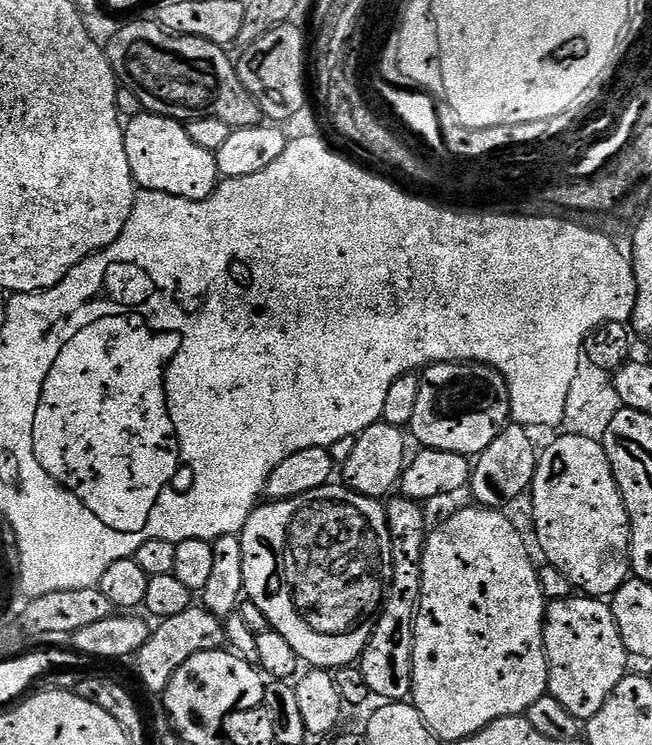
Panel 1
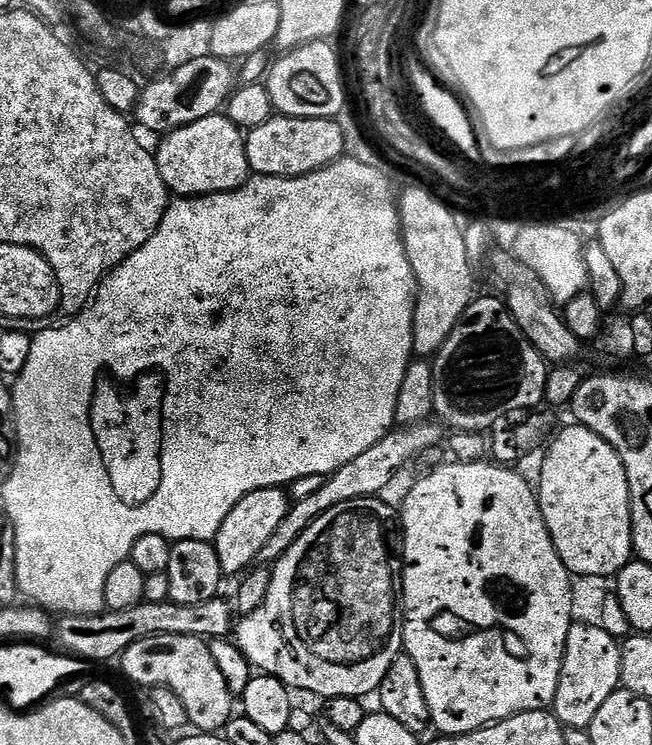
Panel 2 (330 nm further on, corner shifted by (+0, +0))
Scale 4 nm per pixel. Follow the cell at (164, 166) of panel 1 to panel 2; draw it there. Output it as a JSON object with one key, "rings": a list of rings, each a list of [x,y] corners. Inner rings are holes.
{"rings":[[[217,114],[215,116],[211,116],[210,118],[202,118],[198,122],[190,122],[190,126],[182,126],[181,128],[176,128],[174,131],[167,133],[167,135],[161,139],[164,141],[161,142],[160,149],[155,149],[154,152],[156,157],[156,165],[162,174],[162,182],[166,182],[169,193],[175,194],[180,198],[186,196],[209,196],[215,192],[233,192],[234,190],[238,190],[250,178],[250,169],[248,167],[248,159],[246,158],[246,146],[244,145],[245,139],[245,133],[241,130],[241,128],[234,122],[230,122],[227,115],[224,114]]]}

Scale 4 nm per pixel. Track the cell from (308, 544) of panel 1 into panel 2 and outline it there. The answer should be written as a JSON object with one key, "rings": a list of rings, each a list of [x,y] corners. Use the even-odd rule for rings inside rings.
{"rings":[[[371,496],[370,498],[358,498],[354,502],[342,502],[342,506],[334,506],[334,510],[326,510],[312,523],[310,527],[282,554],[272,568],[272,581],[268,587],[268,593],[264,604],[254,610],[254,614],[243,617],[235,625],[234,643],[242,650],[244,657],[252,663],[253,669],[259,670],[265,676],[273,676],[288,685],[289,689],[301,688],[304,692],[313,692],[316,696],[331,698],[333,696],[354,696],[365,698],[377,691],[386,678],[386,670],[394,666],[394,662],[404,652],[404,626],[402,623],[402,608],[398,603],[398,580],[392,577],[392,560],[388,557],[388,540],[384,537],[384,520],[397,519],[398,512],[394,507],[384,501],[384,498]]]}

